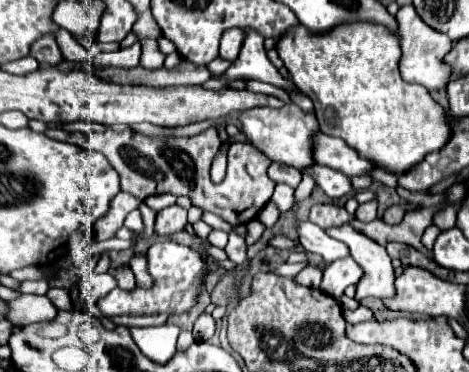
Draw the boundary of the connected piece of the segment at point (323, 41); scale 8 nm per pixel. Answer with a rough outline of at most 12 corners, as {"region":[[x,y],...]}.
{"region":[[382,24],[290,28],[320,130],[404,174],[450,138]]}

